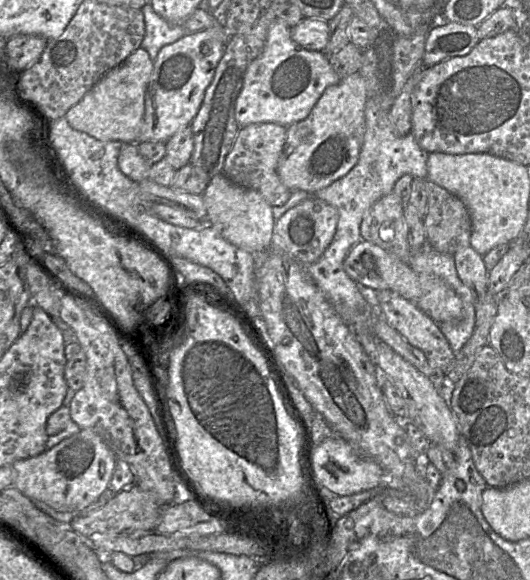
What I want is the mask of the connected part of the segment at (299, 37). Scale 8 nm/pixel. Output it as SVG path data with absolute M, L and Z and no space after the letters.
M302 19L291 27L293 41L311 51L323 52L329 37L329 24L322 19Z

